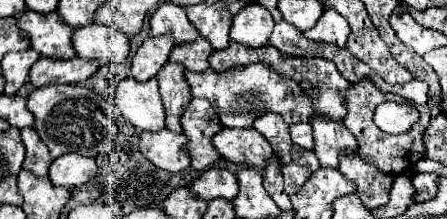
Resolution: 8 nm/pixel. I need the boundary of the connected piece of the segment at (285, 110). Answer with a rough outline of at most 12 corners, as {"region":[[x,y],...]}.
{"region":[[260,64],[224,74],[186,72],[192,96],[218,108],[228,128],[266,112],[310,122],[312,100]]}

